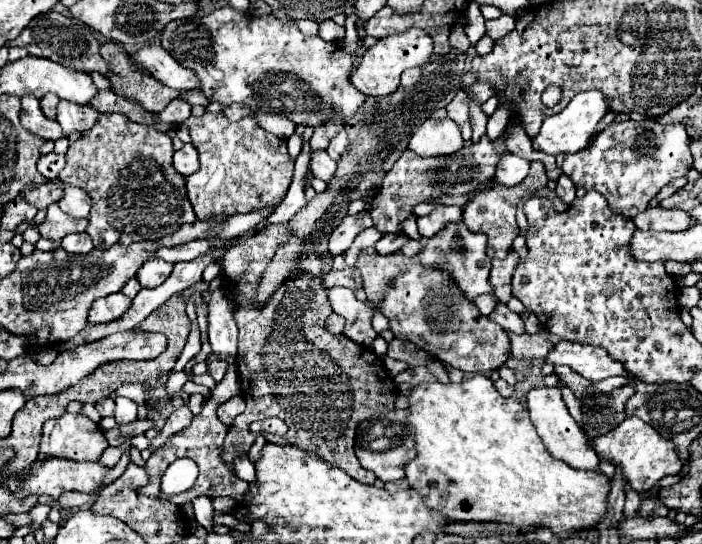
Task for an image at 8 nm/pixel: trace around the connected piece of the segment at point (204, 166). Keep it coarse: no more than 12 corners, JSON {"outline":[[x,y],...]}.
{"outline":[[190,116],[198,220],[280,202],[286,140],[254,118]]}

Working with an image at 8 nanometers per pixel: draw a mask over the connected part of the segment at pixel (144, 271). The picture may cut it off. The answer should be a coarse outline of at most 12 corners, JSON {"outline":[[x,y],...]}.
{"outline":[[156,258],[140,268],[142,288],[156,288],[170,276],[172,264]]}

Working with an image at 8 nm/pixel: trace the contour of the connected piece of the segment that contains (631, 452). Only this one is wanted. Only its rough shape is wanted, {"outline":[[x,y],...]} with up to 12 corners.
{"outline":[[638,416],[592,440],[636,492],[678,474],[676,446]]}

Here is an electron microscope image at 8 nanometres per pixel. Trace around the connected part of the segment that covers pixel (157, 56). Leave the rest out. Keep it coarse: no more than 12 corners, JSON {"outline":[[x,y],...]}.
{"outline":[[162,46],[132,58],[156,80],[180,92],[200,88],[198,76]]}

